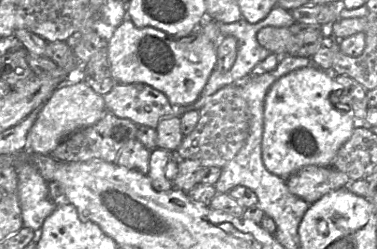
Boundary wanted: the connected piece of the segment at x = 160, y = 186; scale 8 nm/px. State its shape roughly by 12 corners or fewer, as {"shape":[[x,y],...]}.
{"shape":[[150,152],[147,176],[157,191],[174,188],[175,152]]}

